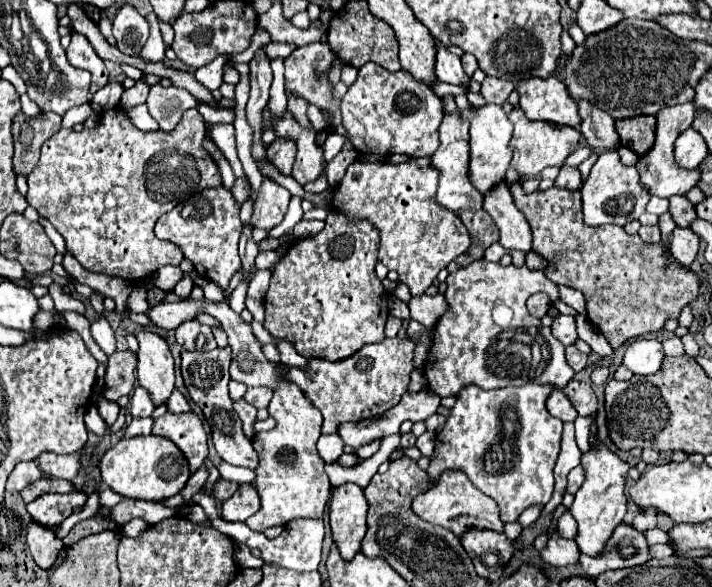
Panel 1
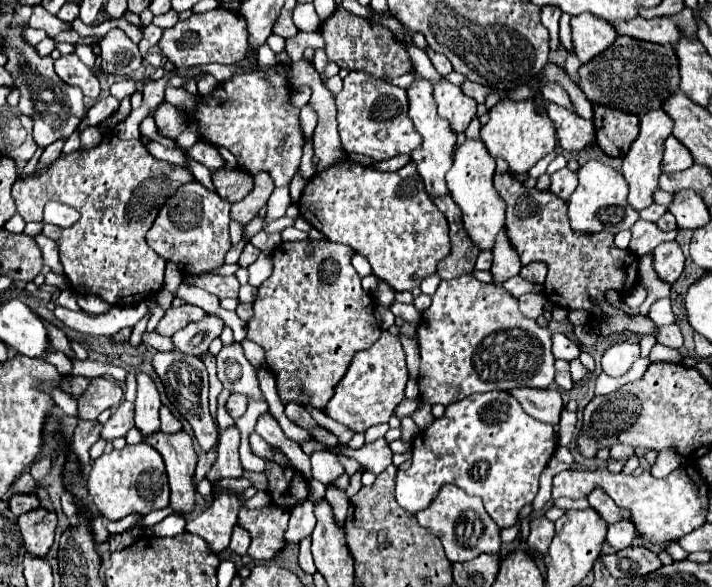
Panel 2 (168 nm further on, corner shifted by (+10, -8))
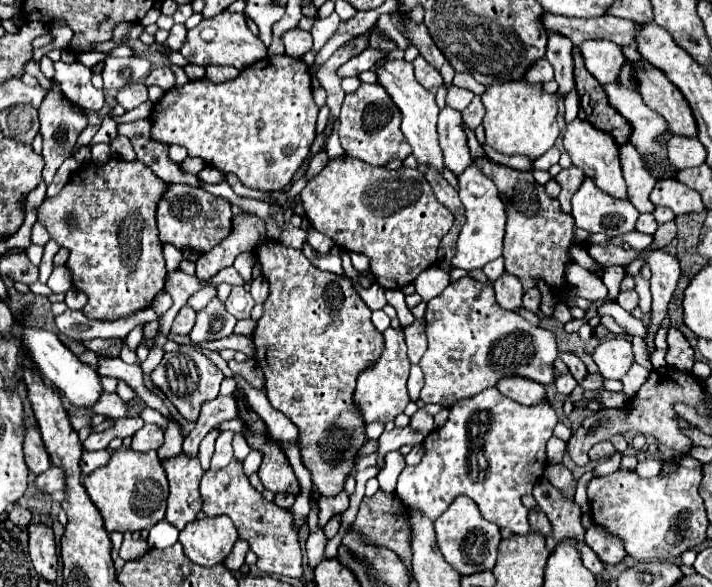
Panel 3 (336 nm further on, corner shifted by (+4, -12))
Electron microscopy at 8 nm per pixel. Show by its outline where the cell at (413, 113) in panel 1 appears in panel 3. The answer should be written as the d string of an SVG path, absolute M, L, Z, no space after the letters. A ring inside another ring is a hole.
M361 84L357 92L345 94L341 116L339 116L339 138L347 156L363 160L373 166L385 166L389 160L401 158L405 160L411 154L411 146L407 144L403 132L399 130L401 116L391 98L379 84Z

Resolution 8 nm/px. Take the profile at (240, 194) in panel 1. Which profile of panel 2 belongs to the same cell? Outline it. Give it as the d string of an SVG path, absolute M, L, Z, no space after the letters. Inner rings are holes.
M219 170L213 172L211 178L215 184L215 192L231 204L243 200L253 188L253 176L241 170Z

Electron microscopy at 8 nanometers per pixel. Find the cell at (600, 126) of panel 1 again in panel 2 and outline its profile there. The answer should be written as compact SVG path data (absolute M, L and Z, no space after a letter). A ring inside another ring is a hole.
M553 82L553 84L545 84L545 86L541 88L541 94L545 94L545 96L547 96L549 100L553 100L555 104L559 104L559 106L563 106L563 108L575 112L569 94L567 94L559 84L555 84L555 82Z

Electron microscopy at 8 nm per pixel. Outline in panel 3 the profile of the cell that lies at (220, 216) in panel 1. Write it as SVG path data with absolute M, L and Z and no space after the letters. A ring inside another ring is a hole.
M171 184L157 204L157 228L161 242L171 242L177 248L191 246L201 252L209 252L215 244L229 236L231 230L231 204L225 198L217 198L203 188L187 184Z

